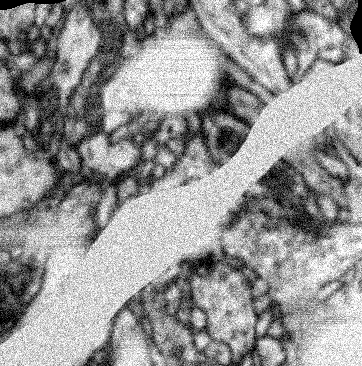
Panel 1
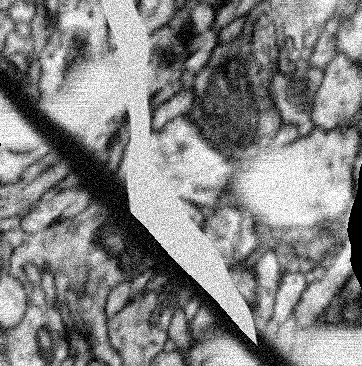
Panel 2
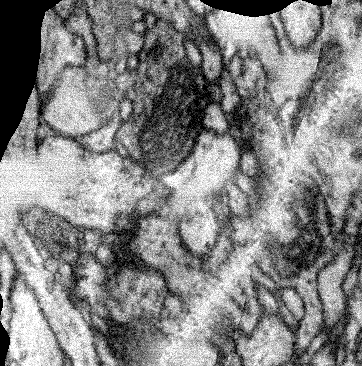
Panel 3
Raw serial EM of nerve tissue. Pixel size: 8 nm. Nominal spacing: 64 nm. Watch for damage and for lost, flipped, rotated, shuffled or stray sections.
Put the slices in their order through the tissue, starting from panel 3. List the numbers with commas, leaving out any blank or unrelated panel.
3, 2, 1

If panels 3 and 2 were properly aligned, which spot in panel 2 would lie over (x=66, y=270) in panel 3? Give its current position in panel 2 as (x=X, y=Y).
(x=302, y=275)

